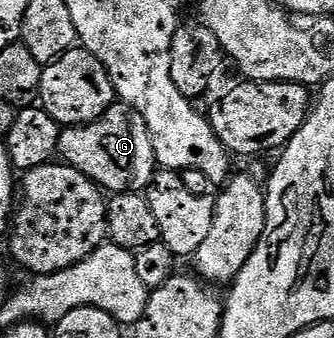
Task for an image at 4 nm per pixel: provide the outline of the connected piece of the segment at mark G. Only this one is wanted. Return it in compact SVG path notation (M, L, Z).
M114 101L101 119L81 127L64 128L59 137L58 156L69 166L79 169L98 187L109 193L144 192L158 170L155 149L147 121L131 106Z

